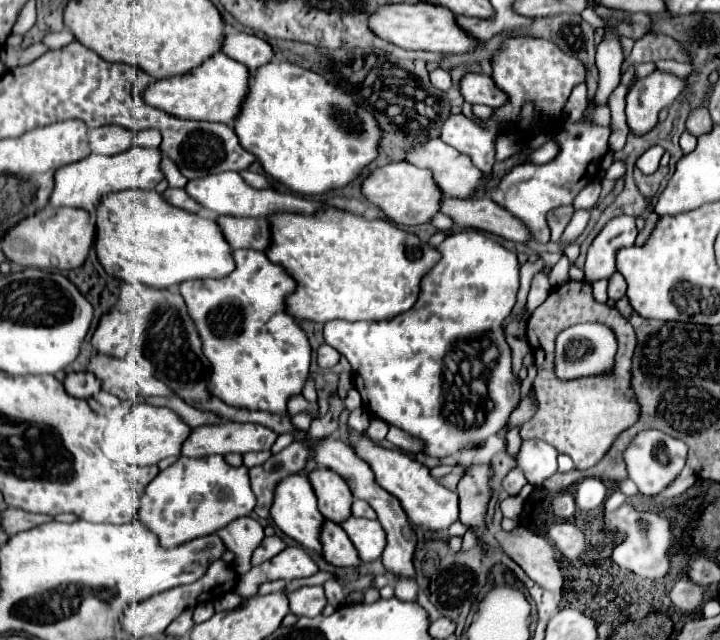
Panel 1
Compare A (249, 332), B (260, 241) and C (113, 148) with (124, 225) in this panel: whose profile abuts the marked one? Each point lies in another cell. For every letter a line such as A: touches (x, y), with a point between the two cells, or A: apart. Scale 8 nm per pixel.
A: touches (210, 277)
B: touches (223, 234)
C: apart

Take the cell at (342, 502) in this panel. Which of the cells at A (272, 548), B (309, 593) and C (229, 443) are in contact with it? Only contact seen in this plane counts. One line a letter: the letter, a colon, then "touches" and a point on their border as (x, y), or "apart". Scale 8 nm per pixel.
A: apart
B: apart
C: apart

